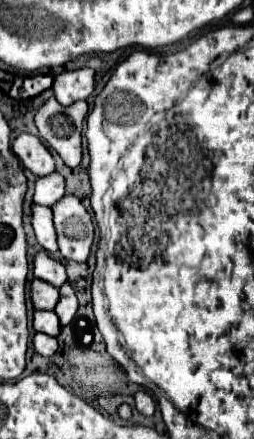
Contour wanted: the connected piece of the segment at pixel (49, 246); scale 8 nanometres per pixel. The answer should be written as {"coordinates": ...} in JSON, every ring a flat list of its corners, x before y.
{"coordinates":[[31,205,31,225,37,237,37,243,49,251,55,253,57,251,57,241,55,241,55,227,51,223,51,209,43,207,43,205]]}

